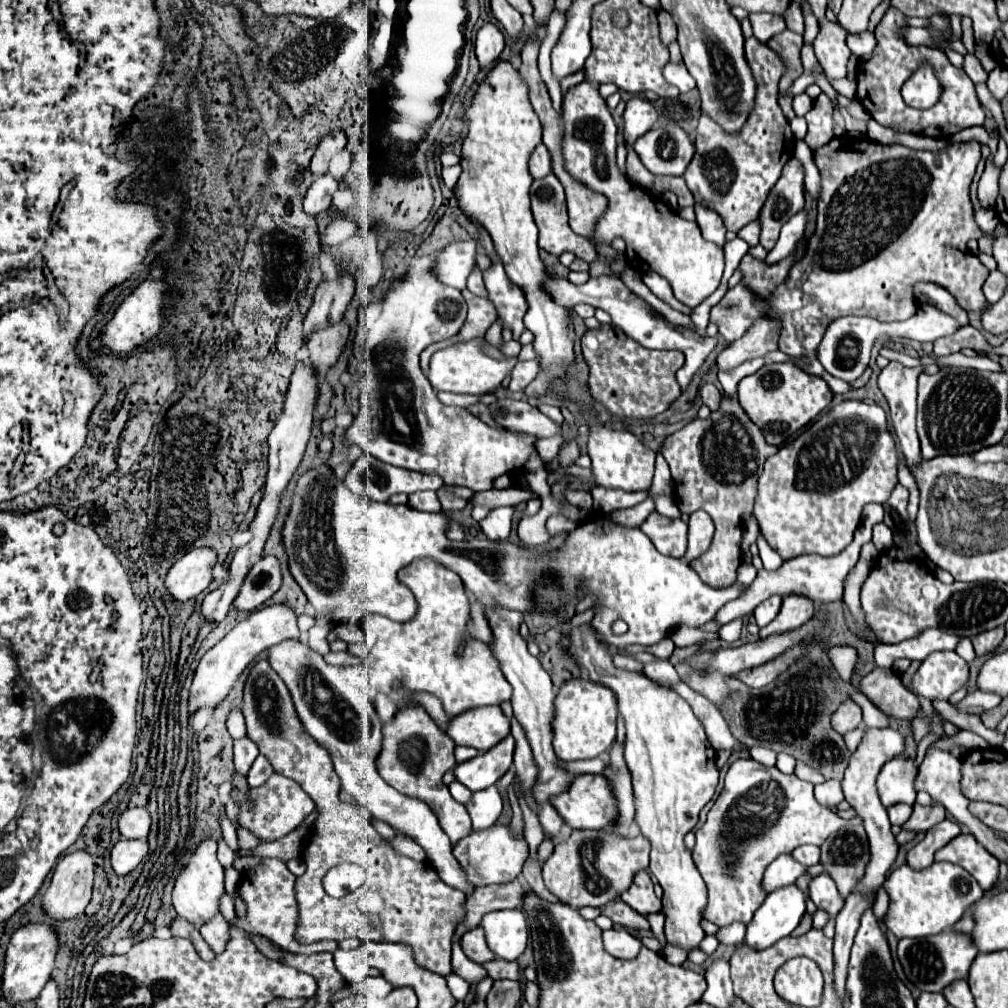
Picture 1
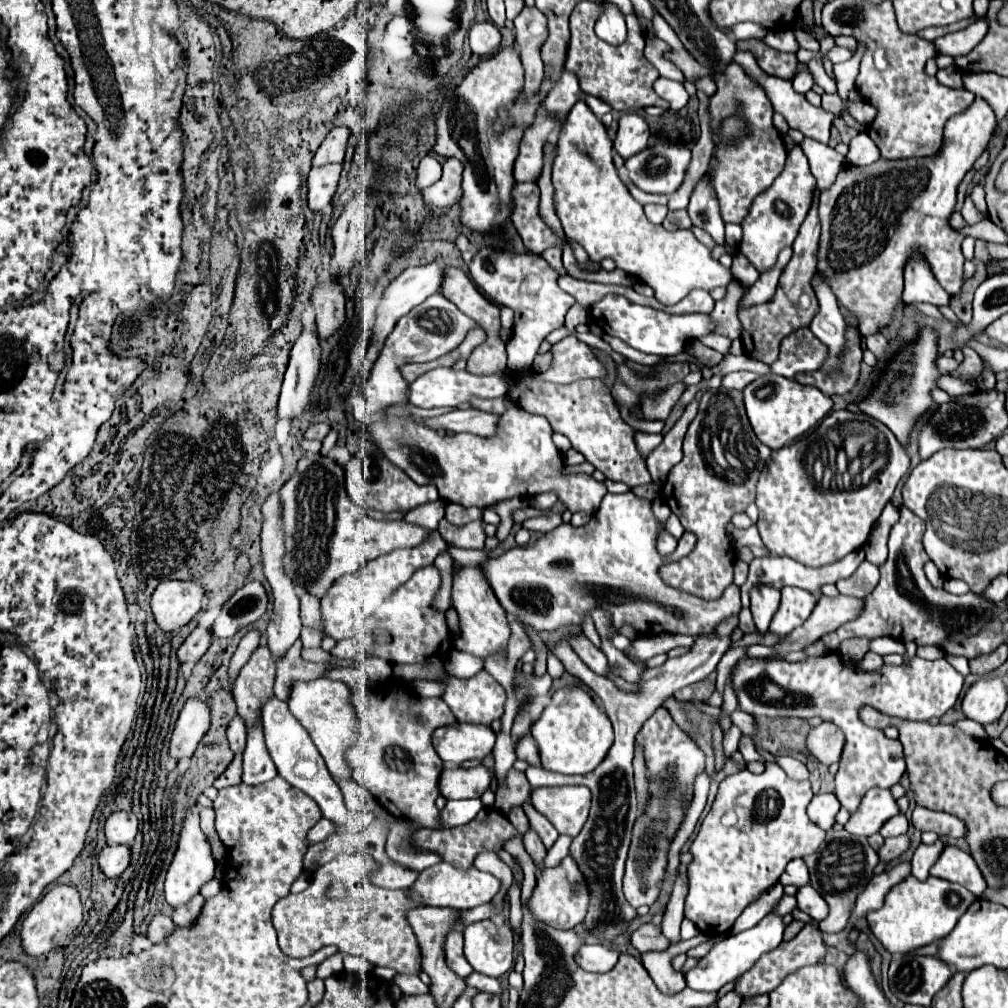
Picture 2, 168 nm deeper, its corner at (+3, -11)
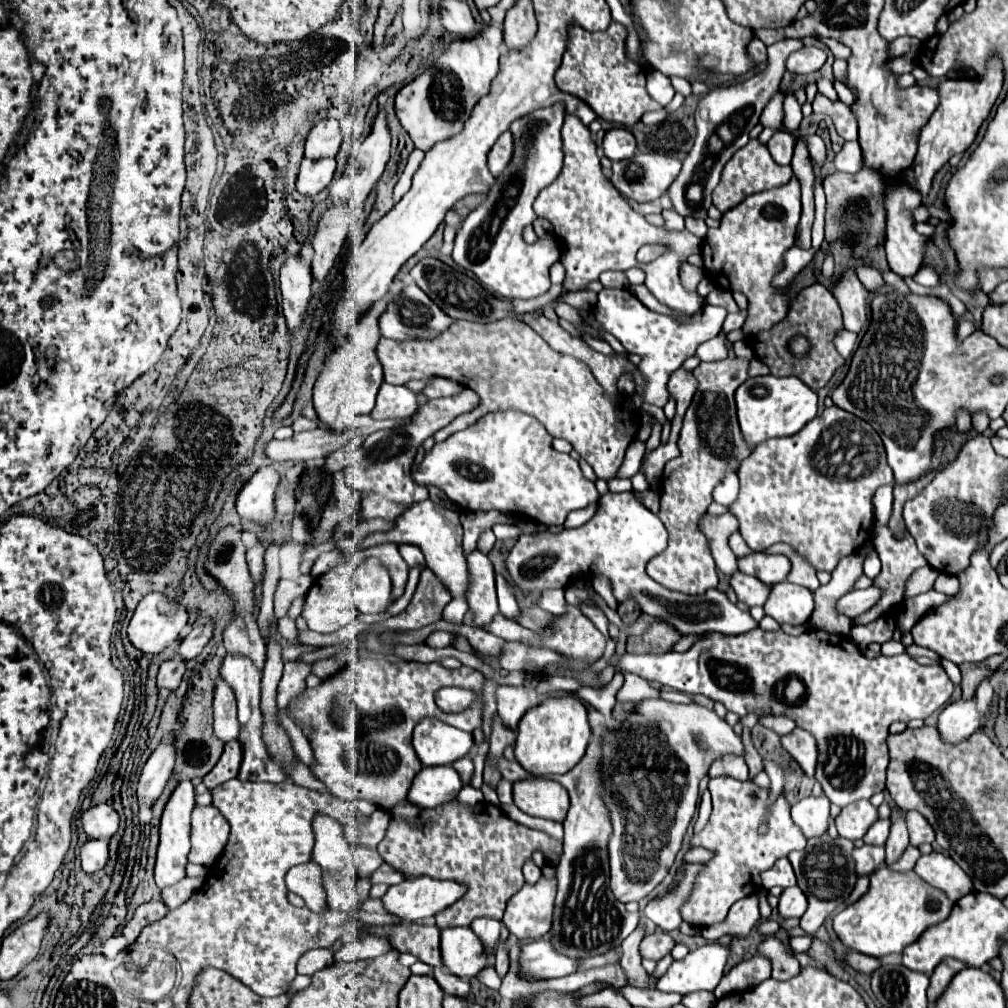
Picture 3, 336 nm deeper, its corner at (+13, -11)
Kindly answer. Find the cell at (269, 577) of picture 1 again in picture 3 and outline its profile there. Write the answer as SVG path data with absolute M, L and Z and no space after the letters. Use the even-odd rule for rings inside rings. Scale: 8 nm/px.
M208 622L208 624L204 624L204 626L194 626L192 630L190 630L190 634L182 640L182 644L178 646L178 654L184 658L184 660L192 660L192 658L196 658L200 652L202 652L202 648L210 642L210 636L214 634L214 622Z

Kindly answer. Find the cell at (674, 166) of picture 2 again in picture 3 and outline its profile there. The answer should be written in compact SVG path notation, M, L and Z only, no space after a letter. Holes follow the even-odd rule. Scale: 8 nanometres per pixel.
M664 152L634 154L628 160L612 164L612 184L620 194L636 202L658 200L674 182L682 162Z

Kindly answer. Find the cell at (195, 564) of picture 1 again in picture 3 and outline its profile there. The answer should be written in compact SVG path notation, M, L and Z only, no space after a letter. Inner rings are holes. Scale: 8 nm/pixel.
M148 592L134 610L134 616L128 624L128 636L132 644L144 654L158 654L180 636L180 630L186 626L186 622L188 622L188 610L180 602L174 602L160 592Z

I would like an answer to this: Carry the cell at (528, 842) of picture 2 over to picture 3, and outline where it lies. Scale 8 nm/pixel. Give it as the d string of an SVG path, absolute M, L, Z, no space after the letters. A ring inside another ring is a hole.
M532 858L526 860L526 864L524 864L524 878L526 878L526 882L534 884L534 882L540 880L540 876L542 876L542 870L532 862Z

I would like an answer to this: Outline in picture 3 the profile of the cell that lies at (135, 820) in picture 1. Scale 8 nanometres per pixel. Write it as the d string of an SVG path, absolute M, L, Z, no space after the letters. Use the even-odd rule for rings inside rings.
M98 804L82 814L82 826L90 840L110 840L120 828L120 816L112 806Z

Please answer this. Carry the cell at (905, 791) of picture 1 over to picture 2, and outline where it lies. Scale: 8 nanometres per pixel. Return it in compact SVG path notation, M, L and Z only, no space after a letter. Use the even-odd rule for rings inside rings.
M872 788L870 792L866 792L866 796L862 798L858 810L846 822L846 830L850 834L868 838L868 836L876 834L882 828L882 824L888 822L898 812L900 812L898 804L892 798L888 788L886 790Z

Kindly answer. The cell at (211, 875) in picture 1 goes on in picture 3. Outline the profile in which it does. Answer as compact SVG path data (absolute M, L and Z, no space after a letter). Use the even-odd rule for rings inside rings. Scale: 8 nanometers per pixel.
M180 782L172 792L160 820L160 846L156 858L156 884L158 888L168 888L186 878L186 864L190 852L190 814L194 808L194 786L192 782Z

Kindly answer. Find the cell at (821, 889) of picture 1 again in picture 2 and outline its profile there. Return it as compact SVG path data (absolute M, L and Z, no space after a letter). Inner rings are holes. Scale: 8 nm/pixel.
M806 884L798 890L796 900L798 900L798 908L814 920L822 920L828 914L828 904L824 902L824 898L810 884Z

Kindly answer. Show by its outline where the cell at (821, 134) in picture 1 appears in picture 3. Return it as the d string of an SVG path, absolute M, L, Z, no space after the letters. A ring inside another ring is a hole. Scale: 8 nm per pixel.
M820 92L816 94L812 106L814 106L814 112L826 114L832 118L838 134L844 140L858 140L858 120L856 120L856 114L852 112L852 106L844 104L842 100L830 100Z

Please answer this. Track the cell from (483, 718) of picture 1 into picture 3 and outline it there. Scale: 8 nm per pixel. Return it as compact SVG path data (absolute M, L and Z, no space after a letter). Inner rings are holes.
M426 718L414 728L412 744L424 766L444 766L464 758L472 750L474 738L470 732Z

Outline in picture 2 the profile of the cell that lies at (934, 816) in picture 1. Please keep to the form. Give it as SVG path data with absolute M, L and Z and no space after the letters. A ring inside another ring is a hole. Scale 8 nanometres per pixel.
M904 834L904 836L896 836L896 838L888 838L886 842L884 842L884 846L878 850L878 856L880 856L880 860L882 862L892 862L896 856L900 856L906 848L910 846L910 840L908 840L908 836Z

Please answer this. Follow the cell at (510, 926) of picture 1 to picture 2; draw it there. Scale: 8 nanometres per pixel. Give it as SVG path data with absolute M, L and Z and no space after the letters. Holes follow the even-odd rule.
M480 920L464 928L464 956L474 972L502 976L514 966L514 932L508 922Z

